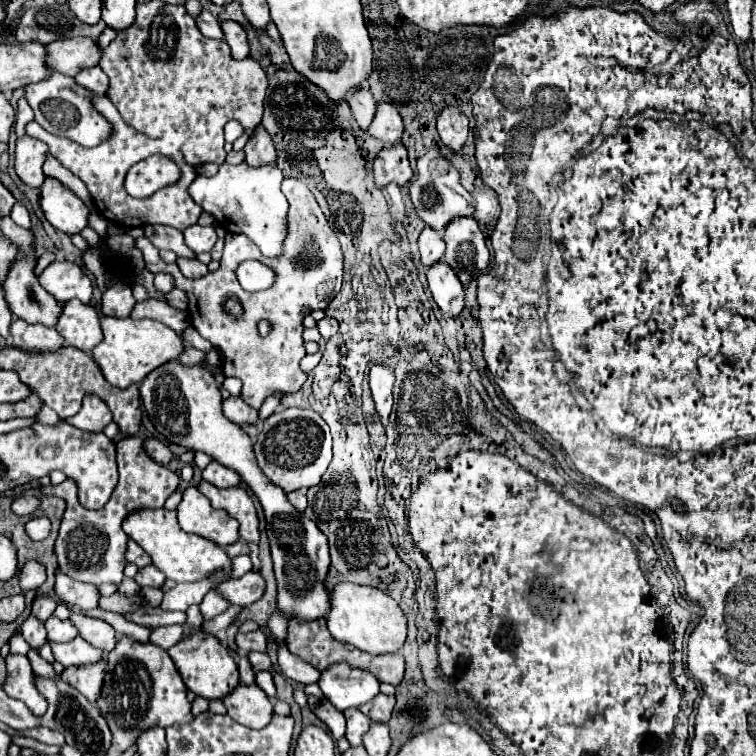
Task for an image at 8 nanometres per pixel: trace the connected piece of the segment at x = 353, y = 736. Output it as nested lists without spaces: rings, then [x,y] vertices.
[[[347,709],[345,717],[347,717],[347,735],[345,735],[347,741],[351,743],[351,747],[363,745],[363,733],[367,733],[371,721],[359,709]]]

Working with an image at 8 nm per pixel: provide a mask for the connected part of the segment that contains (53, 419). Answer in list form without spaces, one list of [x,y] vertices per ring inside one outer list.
[[[41,405],[39,413],[35,415],[35,421],[37,421],[37,423],[45,423],[45,425],[55,425],[55,423],[59,423],[59,417],[57,417],[55,411],[51,411],[47,405]]]

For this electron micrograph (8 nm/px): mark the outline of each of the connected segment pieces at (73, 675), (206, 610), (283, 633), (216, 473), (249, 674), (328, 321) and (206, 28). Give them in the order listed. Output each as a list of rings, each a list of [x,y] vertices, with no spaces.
[[[105,659],[95,663],[95,665],[85,665],[85,667],[67,667],[61,673],[61,679],[65,679],[71,687],[75,687],[79,693],[83,693],[91,703],[97,701],[99,689],[103,683],[103,673],[105,673]]]
[[[209,591],[203,601],[201,601],[201,615],[205,621],[209,621],[211,617],[217,617],[219,613],[225,613],[229,609],[229,603],[225,597],[219,597],[219,593],[215,591]]]
[[[273,613],[269,619],[269,629],[275,635],[275,643],[281,647],[285,645],[287,637],[287,617],[281,617],[281,613]]]
[[[211,461],[205,467],[203,479],[209,481],[211,485],[215,485],[215,487],[235,487],[235,485],[241,483],[241,477],[235,471],[227,469],[227,467],[223,467],[223,465],[215,463],[215,461]]]
[[[241,655],[241,657],[239,657],[237,667],[239,667],[239,677],[241,677],[241,681],[243,681],[243,683],[247,683],[247,685],[255,683],[255,673],[253,673],[253,669],[251,669],[249,661],[247,661],[247,655]]]
[[[323,317],[321,321],[317,321],[317,327],[319,327],[321,337],[323,337],[323,339],[329,339],[329,337],[333,337],[333,335],[337,333],[339,323],[337,323],[337,319],[333,319],[333,317]]]
[[[203,11],[201,17],[197,19],[197,25],[201,29],[201,33],[205,37],[211,37],[211,39],[223,39],[223,31],[221,31],[221,25],[219,21],[209,13],[209,11]]]

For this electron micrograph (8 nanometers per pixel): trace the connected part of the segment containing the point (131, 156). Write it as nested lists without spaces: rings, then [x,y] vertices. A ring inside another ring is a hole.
[[[93,97],[93,103],[95,107],[101,111],[101,113],[107,113],[107,119],[113,123],[115,127],[115,133],[111,135],[109,141],[101,143],[99,147],[93,147],[93,149],[85,149],[81,147],[79,143],[71,141],[71,139],[63,139],[63,137],[55,137],[51,133],[47,133],[39,123],[31,121],[27,125],[27,135],[29,137],[35,137],[43,143],[47,143],[49,147],[49,153],[63,165],[67,167],[73,175],[77,175],[89,189],[91,197],[95,199],[97,203],[97,209],[101,211],[101,215],[117,225],[125,225],[127,229],[129,227],[143,227],[147,223],[159,223],[159,225],[169,225],[169,227],[175,227],[179,231],[185,231],[189,225],[195,225],[199,215],[203,213],[203,209],[189,197],[187,193],[187,187],[191,185],[191,181],[195,179],[197,171],[185,163],[183,155],[167,141],[161,141],[161,139],[151,139],[143,133],[135,133],[135,129],[131,129],[131,125],[127,125],[119,111],[115,109],[115,105],[111,105],[111,101],[107,97]],[[157,153],[163,153],[165,157],[169,157],[171,161],[175,161],[175,165],[179,165],[181,169],[181,179],[175,183],[175,185],[167,185],[167,189],[161,189],[159,193],[153,193],[151,197],[147,199],[135,199],[131,195],[127,195],[127,191],[123,189],[123,179],[125,179],[125,173],[129,171],[131,165],[135,165],[135,161],[141,161],[145,157],[151,157],[151,155],[157,155]]]

